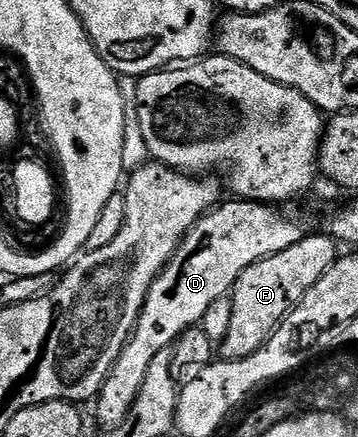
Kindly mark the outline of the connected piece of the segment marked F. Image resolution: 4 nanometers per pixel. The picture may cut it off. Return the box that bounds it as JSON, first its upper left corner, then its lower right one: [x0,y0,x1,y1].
[220,233,340,359]

